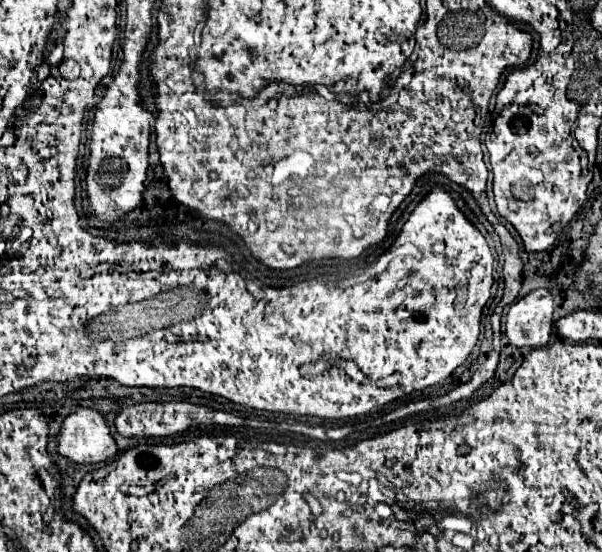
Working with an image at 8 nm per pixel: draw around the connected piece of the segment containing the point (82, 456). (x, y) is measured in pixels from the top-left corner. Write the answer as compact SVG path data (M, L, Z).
M78 407L64 419L58 435L58 453L76 463L102 463L118 451L106 417L88 407Z

